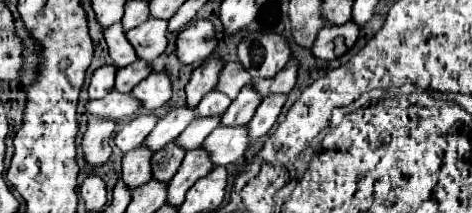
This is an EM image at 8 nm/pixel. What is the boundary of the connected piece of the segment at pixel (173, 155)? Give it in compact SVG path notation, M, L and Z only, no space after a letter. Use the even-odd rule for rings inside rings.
M176 141L166 145L166 149L160 149L152 159L152 175L160 181L170 181L178 171L184 159L184 153L186 151Z

